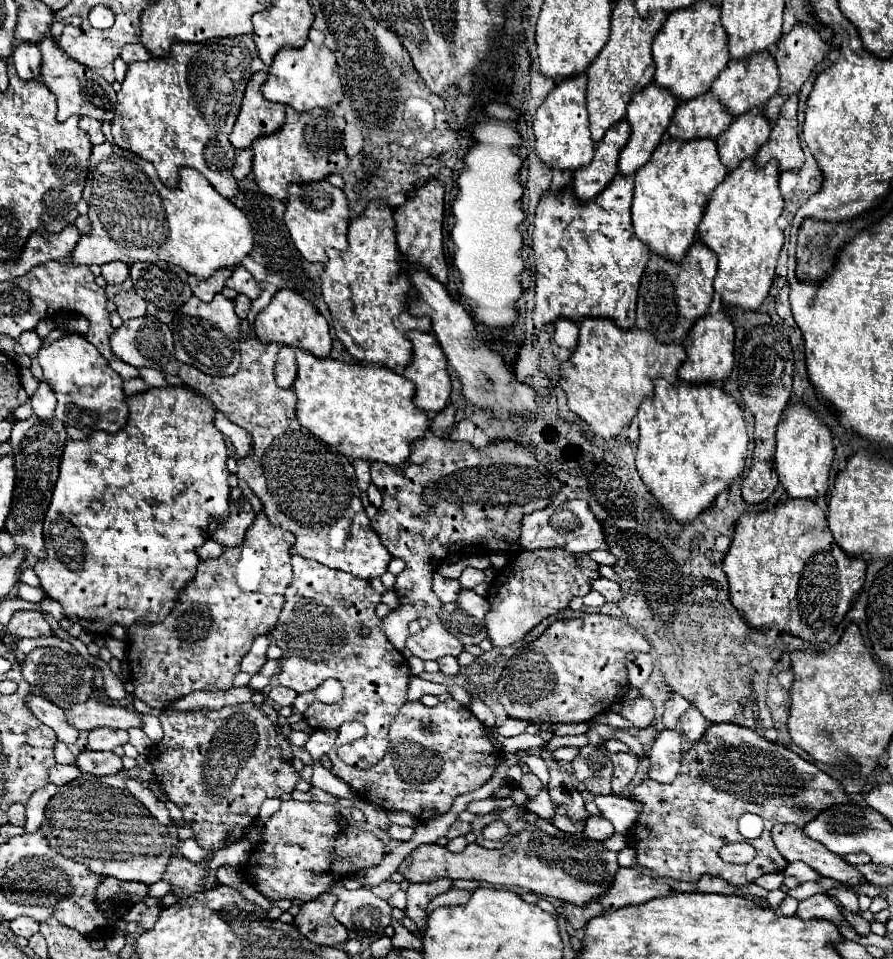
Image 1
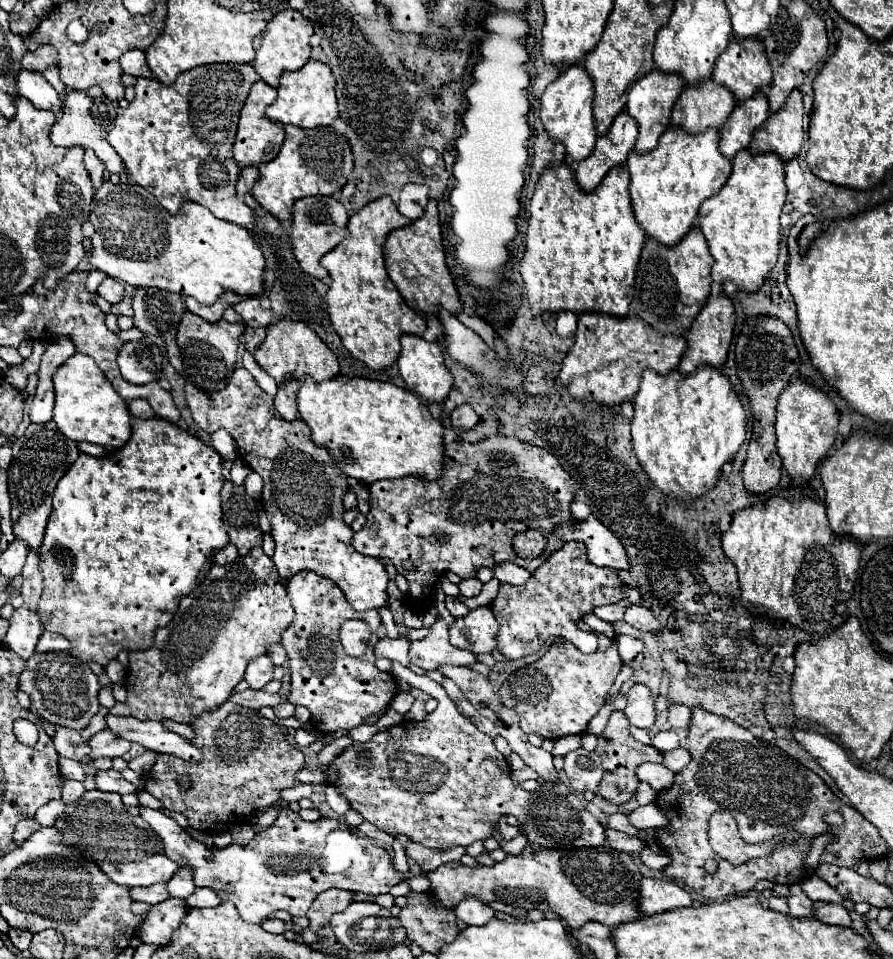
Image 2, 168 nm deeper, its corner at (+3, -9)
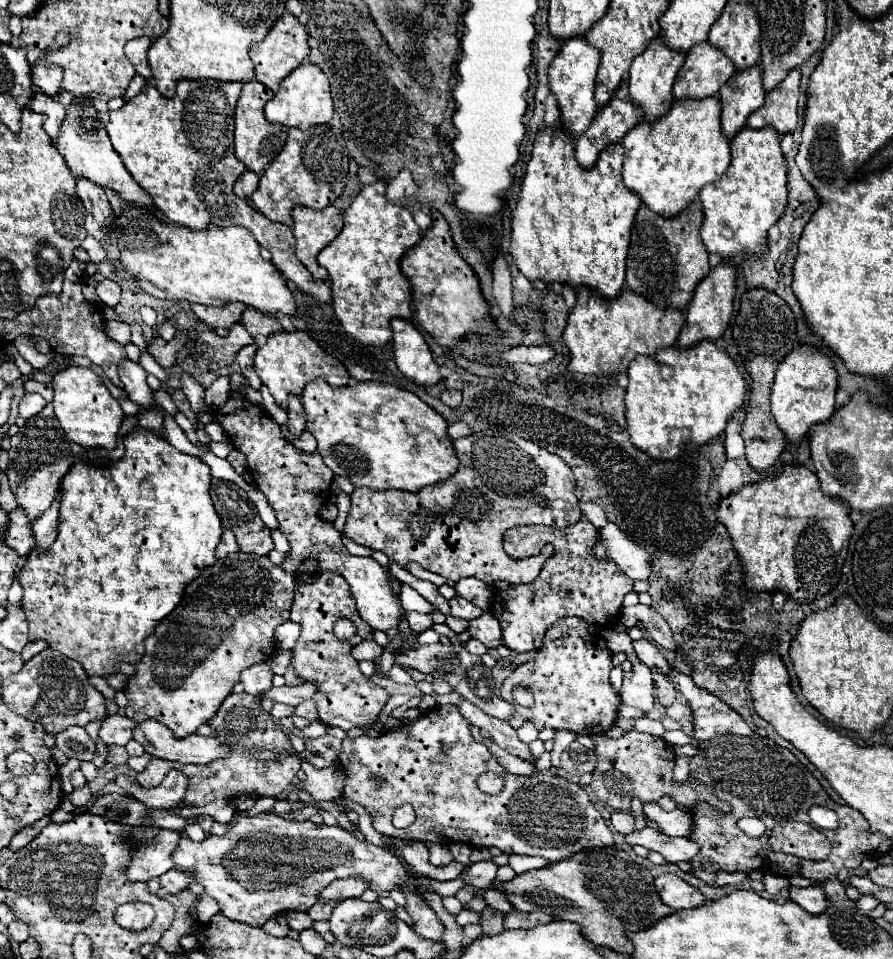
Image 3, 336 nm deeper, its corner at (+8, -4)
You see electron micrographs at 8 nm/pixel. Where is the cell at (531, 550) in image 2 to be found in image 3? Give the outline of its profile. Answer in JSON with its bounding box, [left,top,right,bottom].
[491,522,633,652]

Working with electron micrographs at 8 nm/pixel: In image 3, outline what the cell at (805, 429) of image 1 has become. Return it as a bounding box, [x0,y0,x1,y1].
[771,346,837,446]

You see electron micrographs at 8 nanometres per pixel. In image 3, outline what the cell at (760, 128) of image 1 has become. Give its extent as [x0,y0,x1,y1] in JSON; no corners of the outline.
[719,66,765,138]

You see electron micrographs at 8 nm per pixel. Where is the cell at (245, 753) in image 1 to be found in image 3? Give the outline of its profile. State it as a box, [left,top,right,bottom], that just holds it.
[136,694,301,808]

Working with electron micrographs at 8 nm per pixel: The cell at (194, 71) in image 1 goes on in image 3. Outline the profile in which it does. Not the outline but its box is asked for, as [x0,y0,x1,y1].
[107,80,331,302]

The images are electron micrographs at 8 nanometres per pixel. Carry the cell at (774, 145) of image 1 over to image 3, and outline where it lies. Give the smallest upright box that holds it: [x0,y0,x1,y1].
[747,70,801,136]

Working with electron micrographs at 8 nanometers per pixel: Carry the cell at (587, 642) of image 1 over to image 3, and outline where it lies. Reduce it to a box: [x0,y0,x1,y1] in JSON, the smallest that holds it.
[501,618,621,734]

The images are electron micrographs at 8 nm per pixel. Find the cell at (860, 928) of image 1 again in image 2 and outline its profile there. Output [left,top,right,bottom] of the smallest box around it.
[812,901,852,927]

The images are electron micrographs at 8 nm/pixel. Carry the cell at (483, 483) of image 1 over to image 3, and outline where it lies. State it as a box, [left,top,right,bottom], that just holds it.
[343,434,581,584]

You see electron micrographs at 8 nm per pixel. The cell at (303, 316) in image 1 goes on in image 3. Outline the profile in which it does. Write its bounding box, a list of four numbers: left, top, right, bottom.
[255,330,349,408]

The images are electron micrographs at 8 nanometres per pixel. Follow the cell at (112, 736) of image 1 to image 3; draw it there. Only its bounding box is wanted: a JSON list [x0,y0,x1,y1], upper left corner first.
[99,714,135,746]

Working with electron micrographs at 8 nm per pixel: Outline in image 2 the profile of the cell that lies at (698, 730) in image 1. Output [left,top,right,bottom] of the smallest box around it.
[668,705,690,729]

